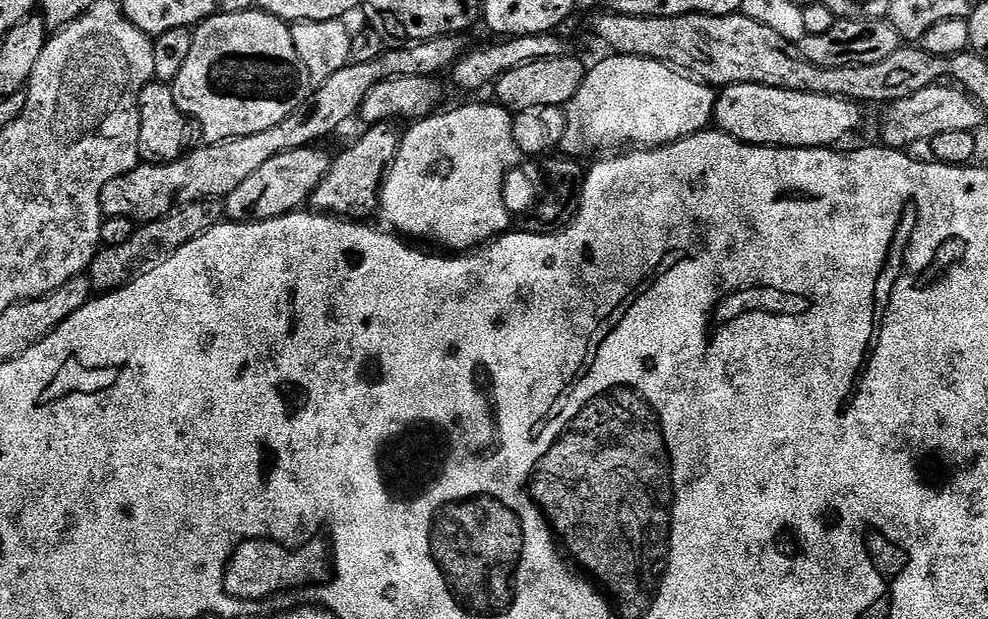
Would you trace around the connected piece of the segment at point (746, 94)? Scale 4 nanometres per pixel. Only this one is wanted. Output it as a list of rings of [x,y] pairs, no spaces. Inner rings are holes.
[[[732,84],[716,97],[714,124],[719,131],[744,144],[759,144],[761,148],[826,148],[836,146],[860,124],[861,105],[842,98],[822,94],[806,94],[785,88],[771,88],[757,84]]]

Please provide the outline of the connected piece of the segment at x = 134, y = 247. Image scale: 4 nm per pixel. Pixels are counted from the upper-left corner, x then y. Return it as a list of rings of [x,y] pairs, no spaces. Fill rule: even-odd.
[[[195,200],[180,205],[179,209],[169,216],[151,220],[149,224],[139,225],[136,232],[130,234],[128,241],[118,246],[101,247],[96,253],[86,273],[89,286],[96,294],[125,288],[135,276],[139,276],[149,266],[166,262],[166,258],[182,250],[182,246],[194,242],[194,238],[206,234],[215,224],[221,223],[224,219],[224,205],[221,201]]]

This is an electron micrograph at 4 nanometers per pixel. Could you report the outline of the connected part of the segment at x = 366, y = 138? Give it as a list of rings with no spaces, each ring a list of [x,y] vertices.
[[[391,123],[373,124],[365,127],[364,133],[345,150],[339,157],[333,159],[330,170],[322,182],[314,190],[310,201],[311,211],[320,213],[321,216],[338,216],[341,218],[351,218],[357,222],[364,222],[369,219],[371,212],[375,213],[380,206],[380,189],[384,187],[384,178],[388,174],[389,168],[392,167],[396,152],[400,149],[399,131],[395,132]]]

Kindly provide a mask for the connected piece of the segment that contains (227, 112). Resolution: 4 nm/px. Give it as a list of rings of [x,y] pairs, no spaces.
[[[259,10],[221,11],[195,25],[192,37],[194,46],[171,89],[185,116],[200,123],[205,141],[270,130],[308,99],[310,81],[294,50],[291,27],[277,16]]]

